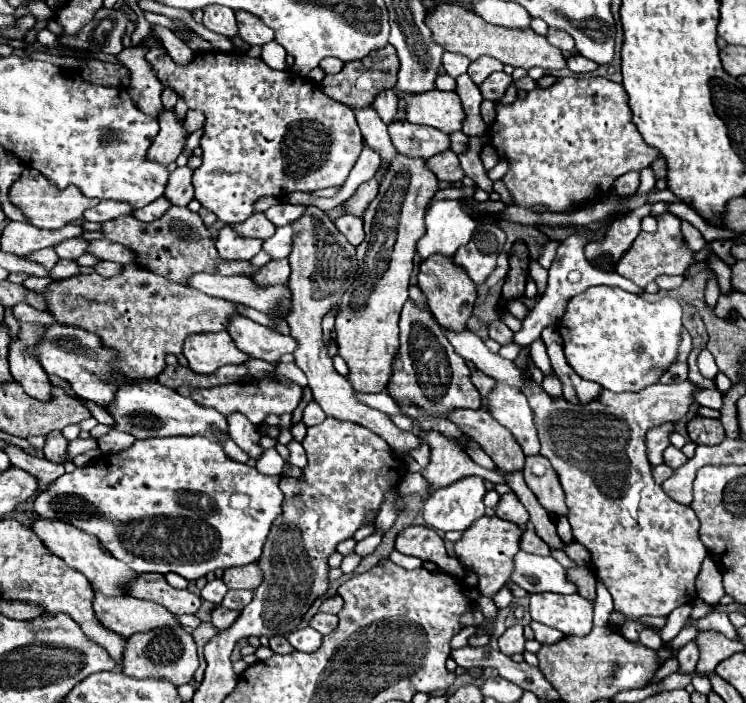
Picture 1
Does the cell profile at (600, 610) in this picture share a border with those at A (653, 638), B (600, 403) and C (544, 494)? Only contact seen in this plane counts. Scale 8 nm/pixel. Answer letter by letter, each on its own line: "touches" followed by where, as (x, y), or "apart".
A: apart
B: touches (607, 590)
C: apart

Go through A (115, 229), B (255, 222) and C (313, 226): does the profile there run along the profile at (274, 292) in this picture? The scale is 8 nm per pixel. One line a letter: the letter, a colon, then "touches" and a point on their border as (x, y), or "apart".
A: touches (217, 273)
B: apart
C: touches (290, 297)

